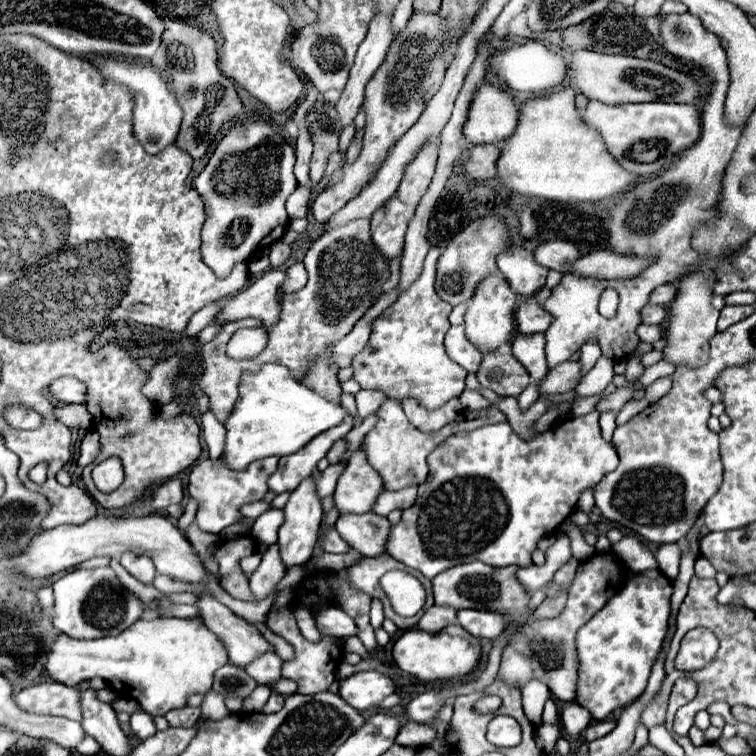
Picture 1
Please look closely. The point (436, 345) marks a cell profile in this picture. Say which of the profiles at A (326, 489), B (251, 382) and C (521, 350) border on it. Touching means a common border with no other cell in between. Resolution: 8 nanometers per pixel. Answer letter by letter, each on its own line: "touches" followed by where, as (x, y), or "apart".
A: apart
B: apart
C: apart

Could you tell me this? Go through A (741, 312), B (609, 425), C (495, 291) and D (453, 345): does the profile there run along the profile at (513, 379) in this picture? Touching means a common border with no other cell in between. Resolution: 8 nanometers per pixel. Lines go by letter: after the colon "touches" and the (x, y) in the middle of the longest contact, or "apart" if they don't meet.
A: apart
B: apart
C: touches (495, 351)
D: touches (480, 363)

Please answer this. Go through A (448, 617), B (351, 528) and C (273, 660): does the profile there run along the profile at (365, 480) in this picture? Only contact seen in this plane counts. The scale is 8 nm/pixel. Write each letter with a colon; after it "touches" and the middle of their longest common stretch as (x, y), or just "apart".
A: apart
B: touches (355, 513)
C: apart

